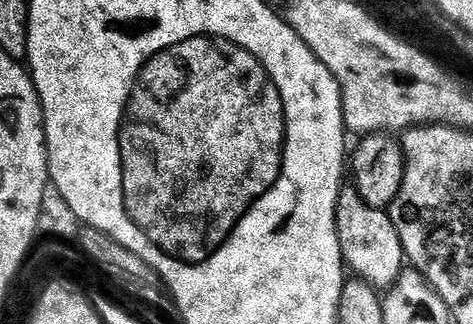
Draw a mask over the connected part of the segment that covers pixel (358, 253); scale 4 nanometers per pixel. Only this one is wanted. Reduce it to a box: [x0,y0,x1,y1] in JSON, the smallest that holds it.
[336,185,406,292]

